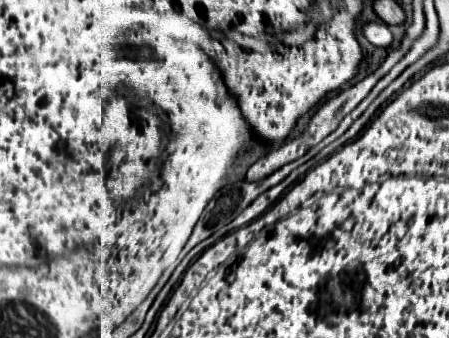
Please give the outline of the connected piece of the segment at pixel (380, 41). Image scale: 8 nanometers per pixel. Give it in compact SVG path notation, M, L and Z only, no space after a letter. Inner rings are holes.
M369 22L369 24L363 26L363 34L365 34L365 38L367 38L371 44L375 44L375 46L387 48L387 46L391 46L391 42L393 42L393 34L391 34L391 30L389 30L387 24Z

